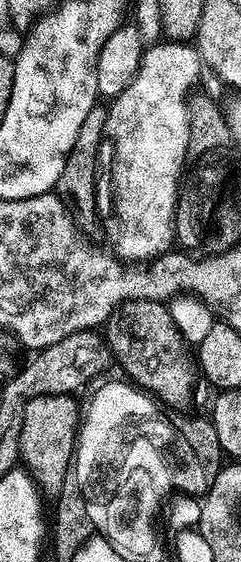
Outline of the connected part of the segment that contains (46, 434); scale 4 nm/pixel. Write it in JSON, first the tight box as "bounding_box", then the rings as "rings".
{"bounding_box":[19,394,81,501],"rings":[[[74,394],[70,395],[38,395],[25,405],[25,417],[21,421],[21,441],[19,442],[19,457],[35,486],[39,489],[40,496],[55,501],[59,494],[68,486],[69,476],[73,471],[75,445],[81,422],[81,403]]]}

